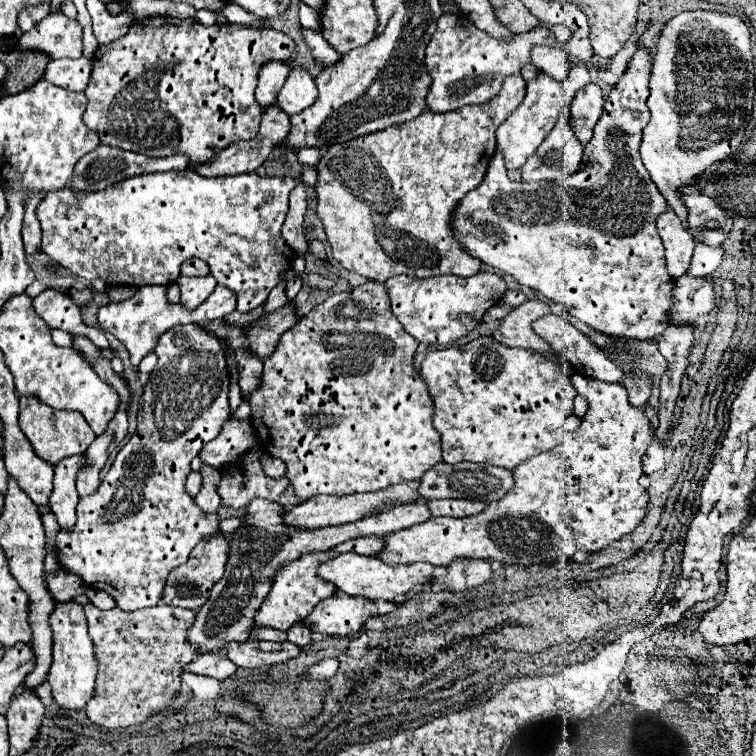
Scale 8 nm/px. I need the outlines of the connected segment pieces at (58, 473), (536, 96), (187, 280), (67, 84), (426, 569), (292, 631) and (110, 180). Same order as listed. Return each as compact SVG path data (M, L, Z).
M67 456L59 464L55 464L53 476L53 492L49 498L49 506L63 530L71 530L77 522L75 506L79 494L75 490L75 474L83 466L83 456Z
M567 54L567 60L569 60L571 72L565 82L559 82L545 72L539 72L533 80L527 82L527 94L525 94L523 102L519 104L519 108L497 128L497 132L495 132L497 134L497 152L503 154L507 170L517 170L525 164L525 160L539 148L539 144L551 132L551 128L555 128L561 112L567 106L571 106L575 94L591 82L591 74L589 74L585 62L581 62L579 58L573 58L571 54Z
M211 274L207 276L179 276L177 284L181 288L181 304L187 308L197 308L207 296L209 292L215 290L217 282Z
M87 56L49 60L43 78L59 88L83 92L89 82L91 68L93 68L93 60Z
M343 552L335 558L319 564L317 572L323 580L331 582L337 590L347 592L349 596L363 596L369 600L385 600L385 602L401 602L405 594L415 590L415 586L425 584L433 578L435 566L427 562L415 562L415 564L397 564L387 566L379 558L373 556L359 556L355 552Z
M297 622L287 630L287 640L305 648L305 646L311 644L311 630L303 622Z
M99 146L93 152L89 152L87 156L83 156L83 160L79 160L79 164L75 166L75 176L71 178L71 186L75 190L83 190L83 192L95 192L95 190L105 190L107 186L121 182L125 178L131 176L139 176L145 172L167 172L167 170L185 170L191 166L191 160L183 158L181 154L169 156L169 158L149 158L143 154L135 154L135 152L123 152L121 148L115 146Z

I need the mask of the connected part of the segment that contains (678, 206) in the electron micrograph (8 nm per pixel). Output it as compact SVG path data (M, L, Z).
M697 10L697 14L683 12L671 18L657 40L657 54L653 58L649 88L651 94L647 106L651 110L651 120L643 132L645 140L641 142L643 164L649 170L659 192L667 198L669 206L685 224L687 210L679 198L677 188L693 184L697 180L697 174L701 174L707 166L731 156L743 142L745 128L751 120L755 74L749 28L739 16L723 12Z

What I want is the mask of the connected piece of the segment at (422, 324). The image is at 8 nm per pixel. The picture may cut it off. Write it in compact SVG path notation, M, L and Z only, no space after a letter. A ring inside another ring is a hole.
M479 272L471 278L453 274L415 278L401 274L385 280L383 286L389 292L391 310L403 324L405 332L411 334L417 342L425 342L431 346L449 346L465 338L483 320L483 314L493 304L497 304L507 290L505 280L491 272Z

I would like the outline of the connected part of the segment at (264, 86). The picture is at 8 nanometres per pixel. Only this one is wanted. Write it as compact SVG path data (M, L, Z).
M269 62L263 66L263 70L259 70L259 84L255 90L255 98L263 110L277 104L277 94L283 88L289 70L291 70L289 64L279 62Z

